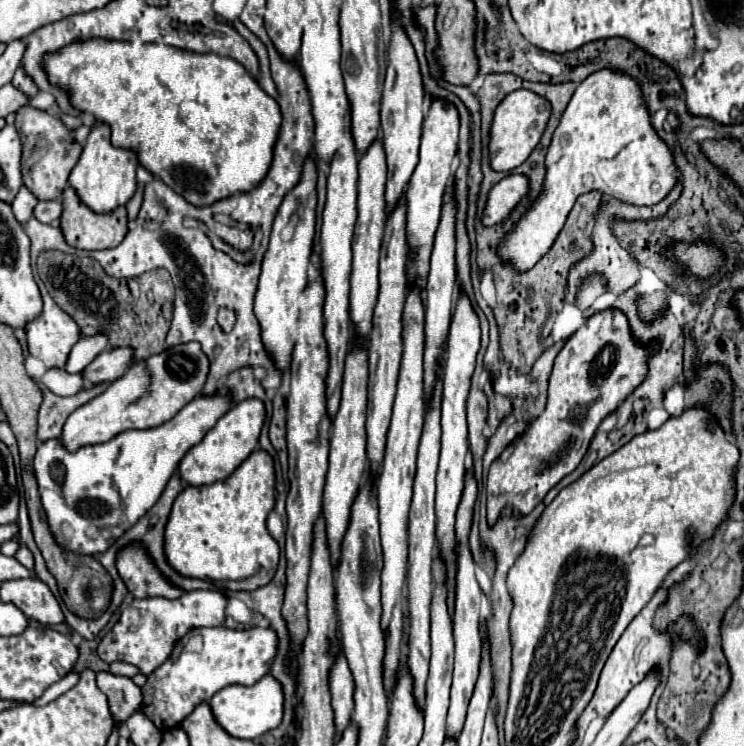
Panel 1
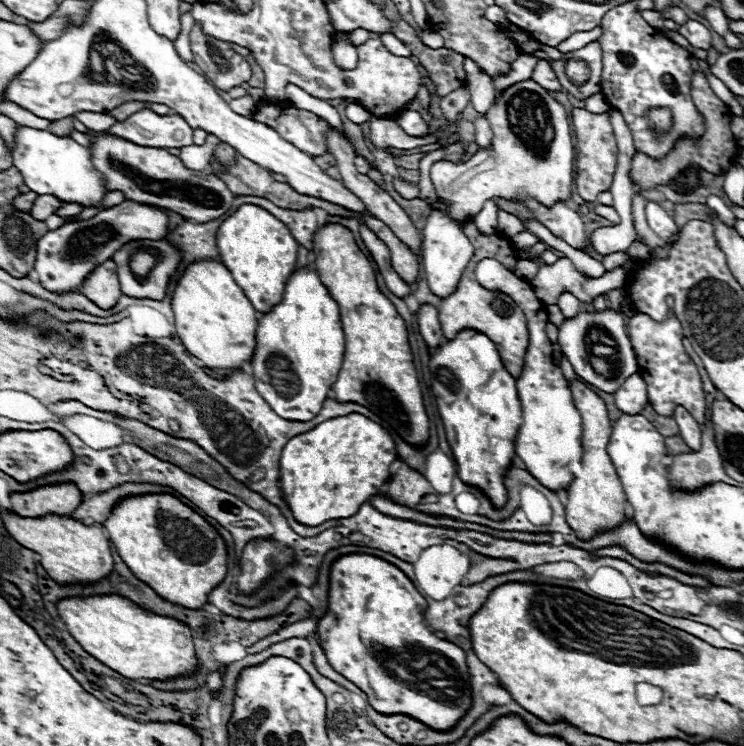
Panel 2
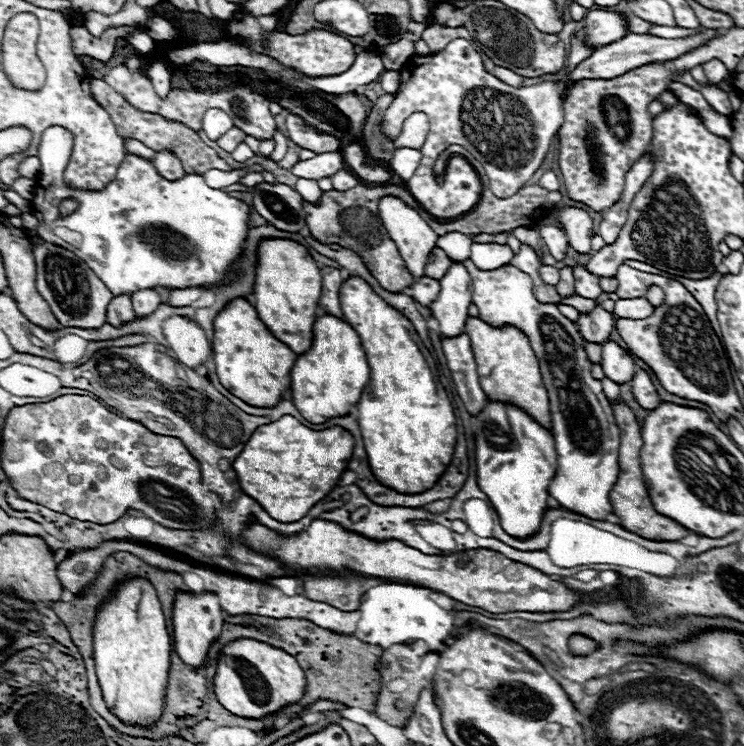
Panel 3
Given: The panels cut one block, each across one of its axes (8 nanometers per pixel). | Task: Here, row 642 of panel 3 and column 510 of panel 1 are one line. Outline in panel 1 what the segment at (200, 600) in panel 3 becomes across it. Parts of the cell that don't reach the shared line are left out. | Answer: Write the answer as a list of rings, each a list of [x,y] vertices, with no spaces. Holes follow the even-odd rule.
[[[510,174],[510,176],[502,178],[488,192],[488,202],[486,202],[486,210],[482,216],[482,224],[494,226],[494,224],[502,222],[514,210],[514,206],[520,202],[520,198],[526,196],[526,192],[528,192],[526,176]]]

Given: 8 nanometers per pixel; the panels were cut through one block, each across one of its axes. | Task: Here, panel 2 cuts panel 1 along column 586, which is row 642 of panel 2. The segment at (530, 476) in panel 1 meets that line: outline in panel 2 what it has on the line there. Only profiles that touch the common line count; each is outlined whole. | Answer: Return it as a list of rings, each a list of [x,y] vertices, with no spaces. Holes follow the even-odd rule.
[[[346,554],[340,556],[332,562],[330,566],[330,582],[328,582],[328,604],[326,604],[326,614],[318,620],[316,626],[316,636],[320,640],[320,646],[330,662],[330,666],[342,674],[346,680],[350,680],[352,684],[356,684],[366,696],[372,708],[376,708],[376,712],[384,712],[384,714],[400,714],[404,712],[406,716],[416,716],[416,720],[424,720],[424,724],[428,724],[430,728],[452,728],[452,724],[456,724],[466,710],[470,708],[470,684],[468,684],[468,666],[466,666],[466,656],[462,652],[462,648],[458,648],[452,642],[440,640],[436,638],[436,634],[432,634],[432,630],[424,624],[424,612],[426,612],[426,600],[424,596],[418,592],[418,588],[412,584],[412,580],[396,566],[388,564],[386,560],[380,560],[376,556],[370,554]]]

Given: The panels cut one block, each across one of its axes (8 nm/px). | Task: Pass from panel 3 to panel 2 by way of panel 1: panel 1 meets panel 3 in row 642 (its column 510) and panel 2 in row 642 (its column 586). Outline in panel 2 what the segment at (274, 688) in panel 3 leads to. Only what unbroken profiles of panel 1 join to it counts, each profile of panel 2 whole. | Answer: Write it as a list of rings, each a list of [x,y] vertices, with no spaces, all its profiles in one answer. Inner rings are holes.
[[[120,594],[62,598],[56,602],[56,610],[66,630],[90,656],[128,680],[166,680],[196,670],[190,628],[176,618],[142,610]]]

